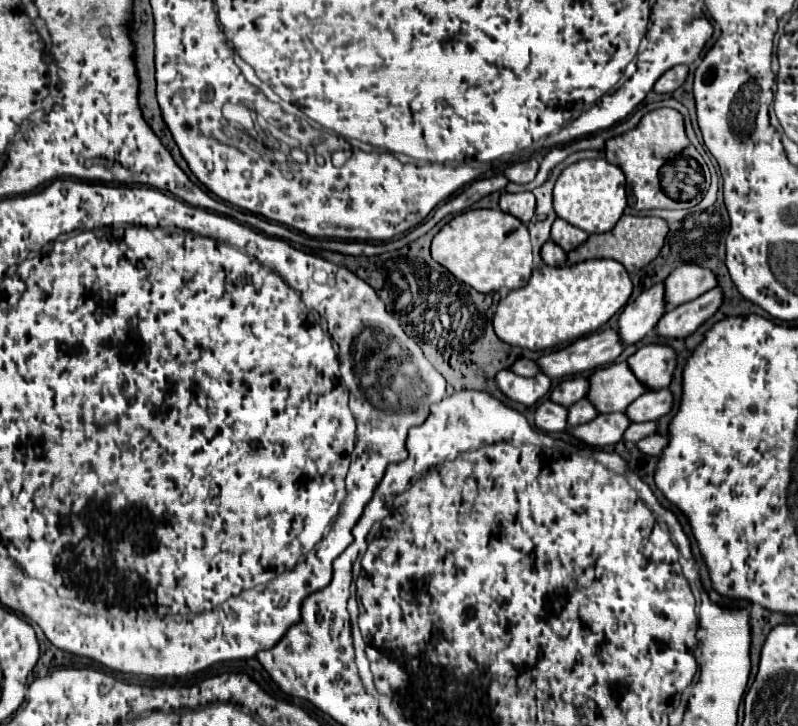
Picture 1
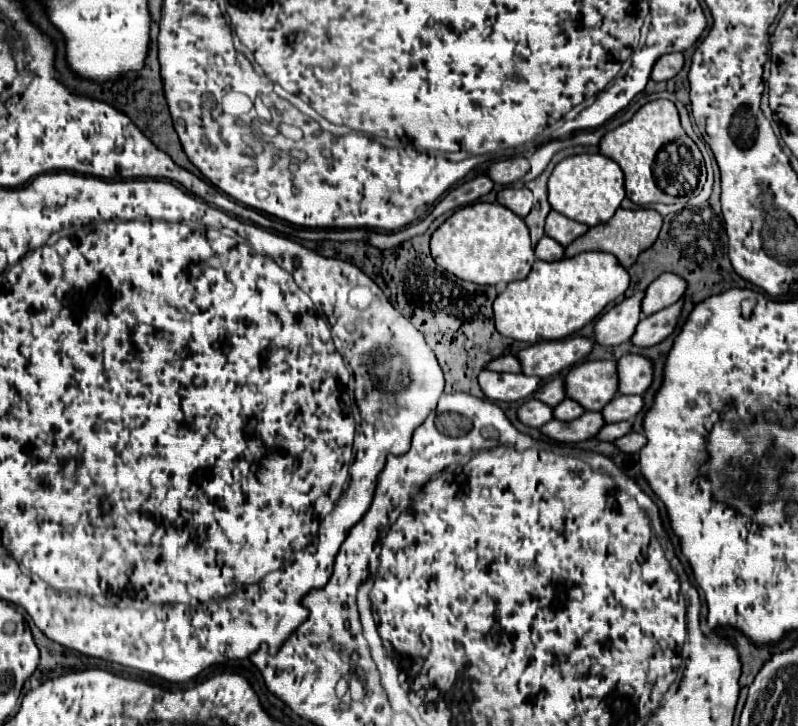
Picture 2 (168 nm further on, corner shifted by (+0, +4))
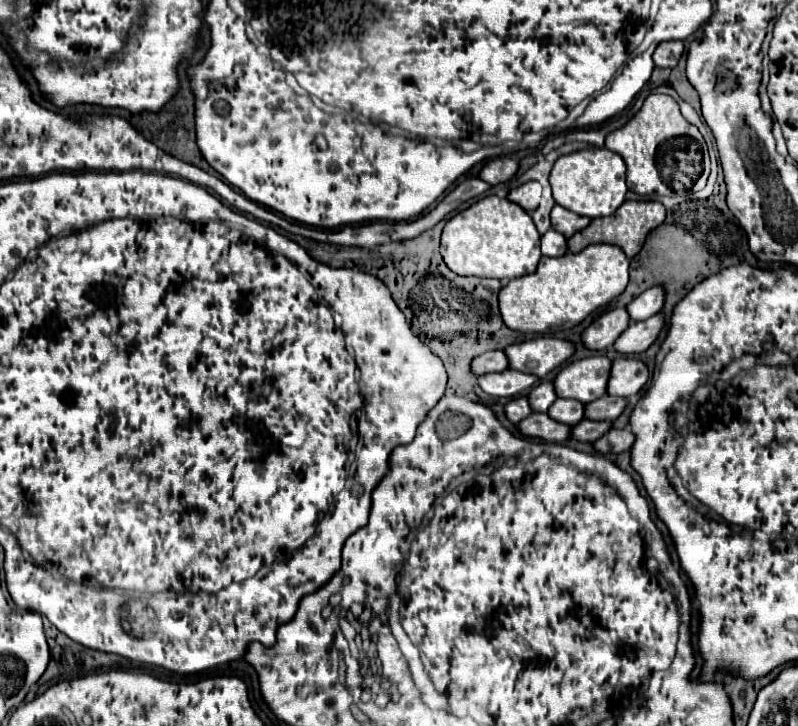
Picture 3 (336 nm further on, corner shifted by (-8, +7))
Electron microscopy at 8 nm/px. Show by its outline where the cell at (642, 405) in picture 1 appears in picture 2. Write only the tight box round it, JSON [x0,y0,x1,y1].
[601,395,643,423]

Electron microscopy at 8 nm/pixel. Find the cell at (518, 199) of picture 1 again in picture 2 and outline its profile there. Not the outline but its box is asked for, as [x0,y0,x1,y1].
[497,187,533,217]

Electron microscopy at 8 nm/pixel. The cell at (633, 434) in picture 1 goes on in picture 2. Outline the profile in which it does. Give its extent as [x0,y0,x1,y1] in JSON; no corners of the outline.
[597,421,631,441]

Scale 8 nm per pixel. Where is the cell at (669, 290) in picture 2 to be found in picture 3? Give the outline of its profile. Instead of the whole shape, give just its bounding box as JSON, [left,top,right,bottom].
[627,286,665,322]

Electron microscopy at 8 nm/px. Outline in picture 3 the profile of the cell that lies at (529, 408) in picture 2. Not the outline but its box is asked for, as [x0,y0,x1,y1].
[505,396,531,424]

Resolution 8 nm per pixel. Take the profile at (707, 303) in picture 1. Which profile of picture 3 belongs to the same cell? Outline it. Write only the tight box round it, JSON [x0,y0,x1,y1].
[613,314,663,354]

